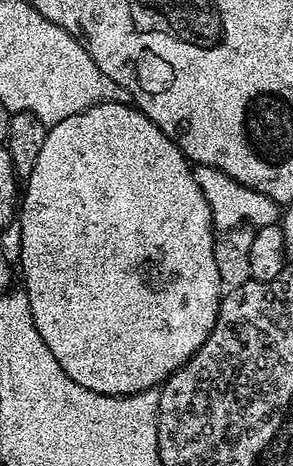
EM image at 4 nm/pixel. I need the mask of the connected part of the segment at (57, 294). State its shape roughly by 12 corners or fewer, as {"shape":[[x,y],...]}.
{"shape":[[131,103],[47,129],[18,208],[58,366],[153,391],[222,299],[193,165]]}

